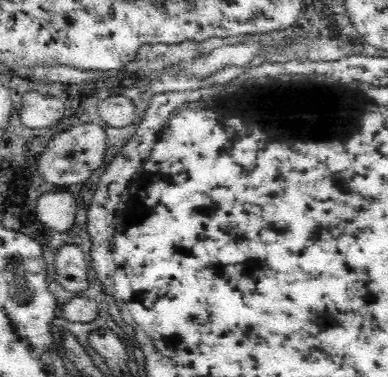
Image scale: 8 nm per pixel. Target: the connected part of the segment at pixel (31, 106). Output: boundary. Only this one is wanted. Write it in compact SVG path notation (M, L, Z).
M26 91L19 113L20 121L25 127L42 129L60 123L64 115L64 107L58 99L46 98L46 95L35 91Z

